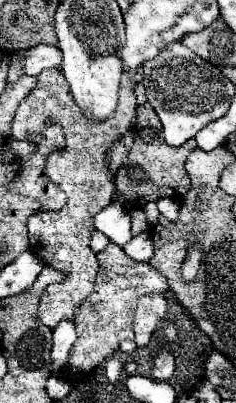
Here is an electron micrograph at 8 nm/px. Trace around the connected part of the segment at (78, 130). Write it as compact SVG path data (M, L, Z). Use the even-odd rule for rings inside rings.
M46 69L38 75L36 89L18 107L18 109L50 107L48 117L54 123L62 125L64 139L66 139L66 145L48 157L46 175L52 179L52 183L64 189L64 193L68 195L68 203L60 211L42 211L28 219L30 251L34 251L34 255L42 259L44 265L54 267L66 275L62 283L52 283L40 295L38 319L50 329L54 329L62 319L74 321L78 307L88 297L88 293L92 293L92 287L94 287L98 259L96 259L96 253L88 245L94 233L94 215L110 203L116 191L114 181L108 177L108 169L106 169L106 149L124 137L124 133L132 127L134 117L136 117L136 95L134 95L134 85L132 85L128 71L122 73L118 95L120 95L118 107L114 115L110 115L110 119L104 119L104 121L90 119L90 115L86 115L80 107L76 107L62 71Z

